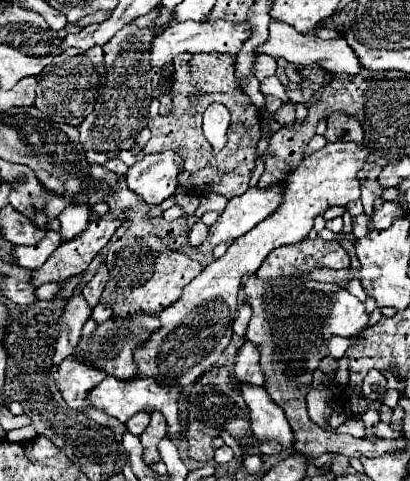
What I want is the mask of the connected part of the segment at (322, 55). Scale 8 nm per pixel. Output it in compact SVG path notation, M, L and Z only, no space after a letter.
M271 20L269 24L269 40L257 48L257 52L261 54L269 54L273 58L285 58L287 62L291 64L319 64L321 68L325 68L327 72L331 74L357 74L361 70L361 64L359 64L359 58L357 54L353 54L353 48L347 44L345 38L335 38L335 40L321 40L319 36L315 34L301 34L297 30L293 30L293 26L285 24L285 22L277 22L277 20Z

